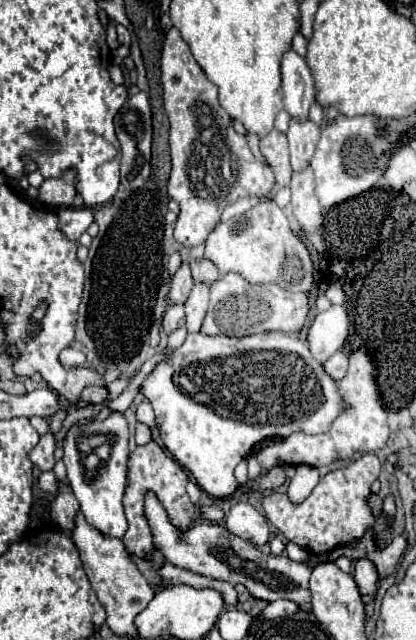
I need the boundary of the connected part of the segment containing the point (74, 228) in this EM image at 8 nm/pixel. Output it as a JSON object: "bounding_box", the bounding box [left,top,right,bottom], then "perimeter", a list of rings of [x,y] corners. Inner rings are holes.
{"bounding_box":[57,207,95,241],"perimeter":[[[63,207],[57,211],[59,213],[59,227],[63,229],[63,233],[67,233],[67,237],[71,237],[71,241],[77,241],[87,227],[95,221],[95,215],[91,209],[87,207]]]}

